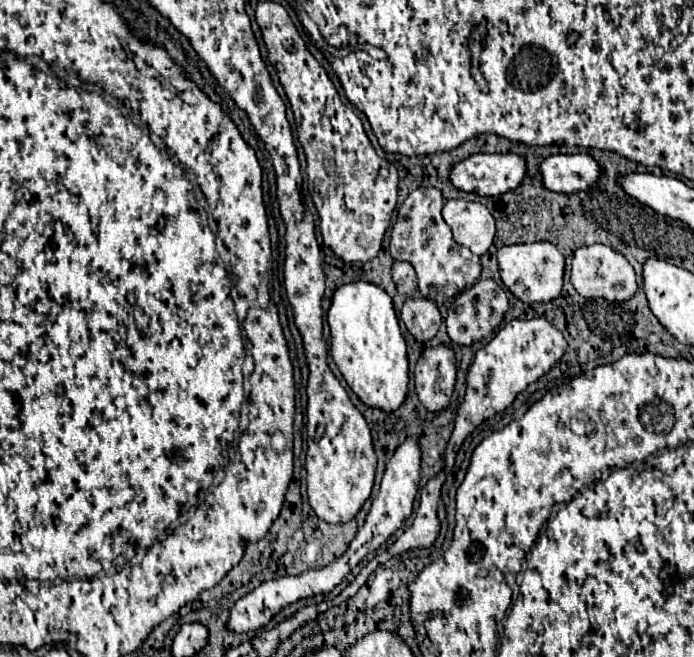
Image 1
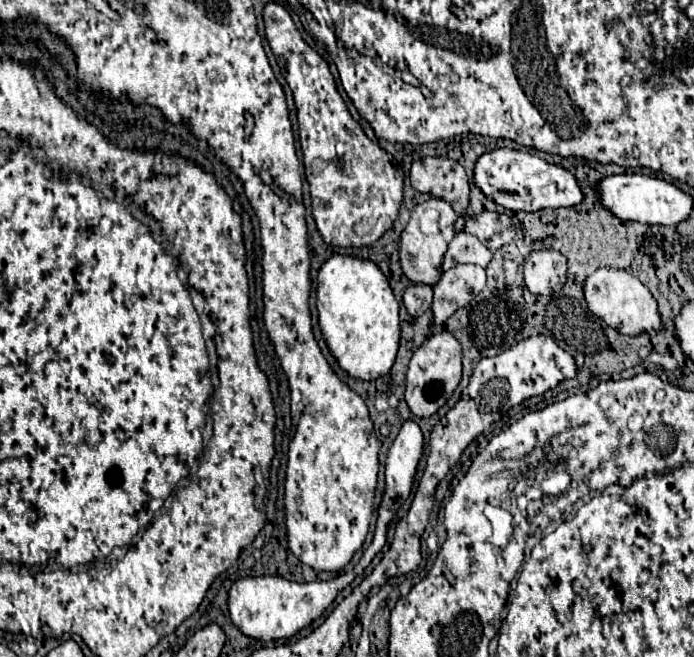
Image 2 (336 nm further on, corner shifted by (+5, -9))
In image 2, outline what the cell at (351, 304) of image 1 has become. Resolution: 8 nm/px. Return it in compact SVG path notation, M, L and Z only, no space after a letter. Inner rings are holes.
M331 255L317 275L317 311L321 333L341 369L363 381L389 373L399 347L399 303L373 261Z

